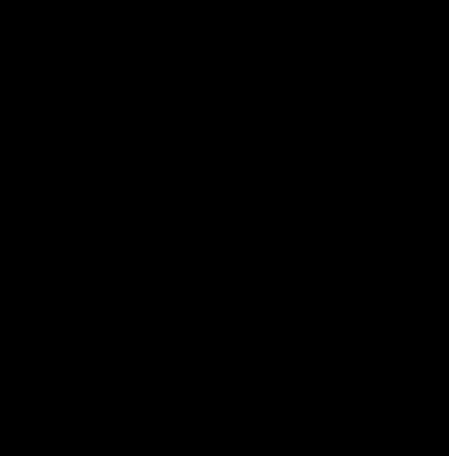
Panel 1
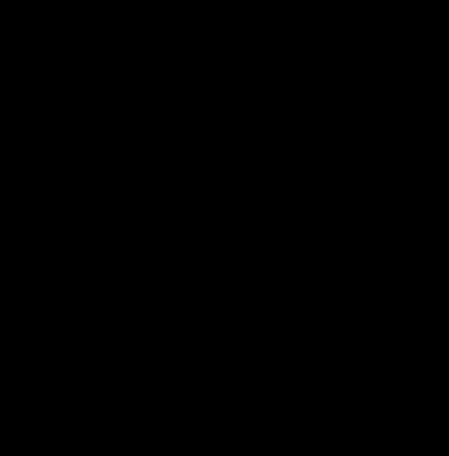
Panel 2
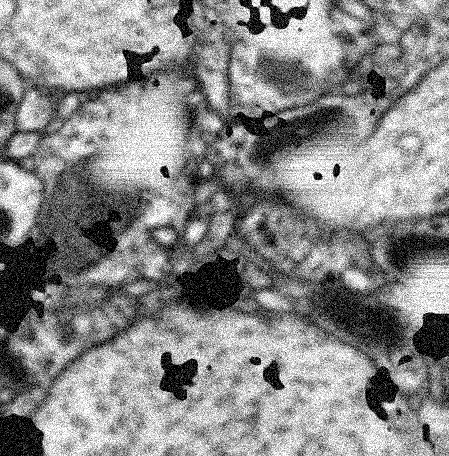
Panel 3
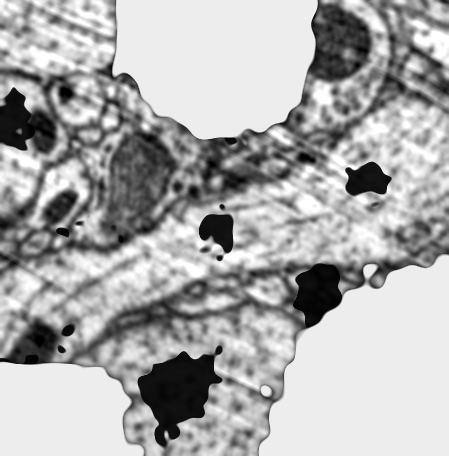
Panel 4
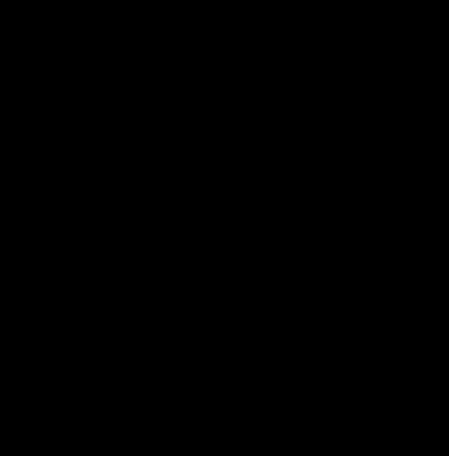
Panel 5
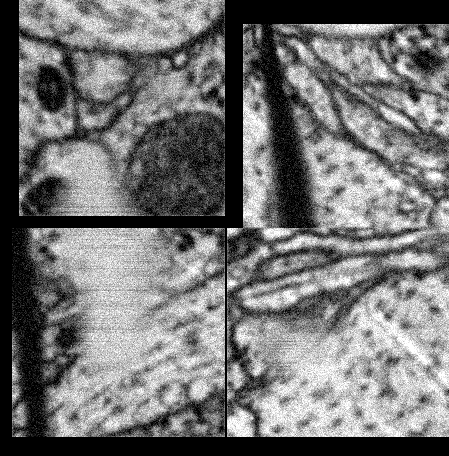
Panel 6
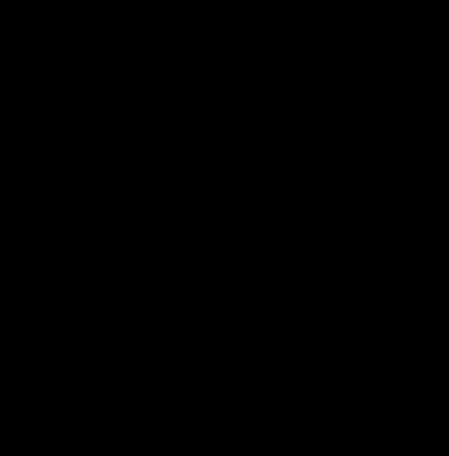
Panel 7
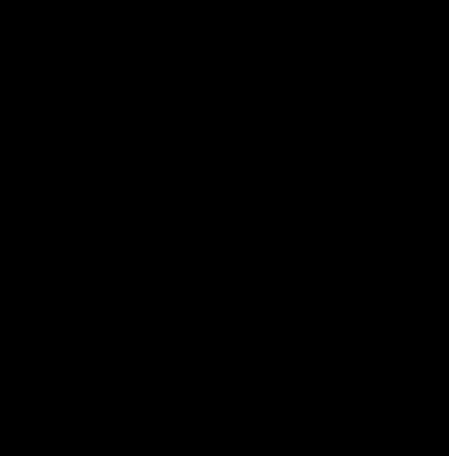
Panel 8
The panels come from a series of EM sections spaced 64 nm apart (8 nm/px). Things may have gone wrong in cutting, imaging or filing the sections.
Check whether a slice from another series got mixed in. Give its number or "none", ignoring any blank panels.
none

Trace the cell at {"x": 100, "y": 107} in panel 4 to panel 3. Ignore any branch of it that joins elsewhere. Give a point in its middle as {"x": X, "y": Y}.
{"x": 35, "y": 114}

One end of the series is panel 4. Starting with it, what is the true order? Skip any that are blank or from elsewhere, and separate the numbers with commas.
4, 6, 3

